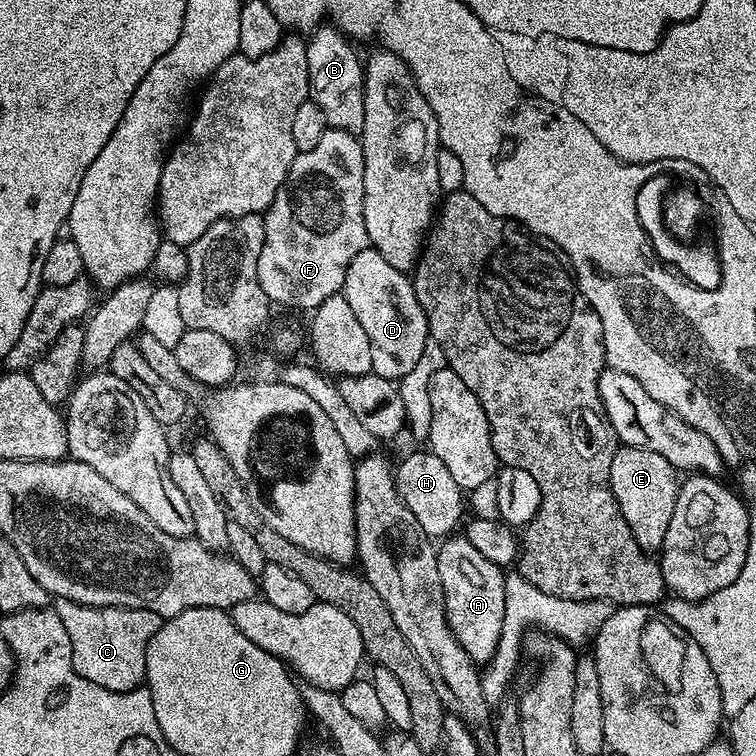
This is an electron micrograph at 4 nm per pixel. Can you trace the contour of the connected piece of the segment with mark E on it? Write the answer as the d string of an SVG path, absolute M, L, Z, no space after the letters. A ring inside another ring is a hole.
M629 444L617 447L614 462L610 462L610 486L618 502L618 510L622 510L622 518L626 518L630 534L634 534L634 542L638 542L646 553L659 553L666 542L666 530L670 530L670 518L674 518L676 505L676 476L677 469L666 462L662 454Z

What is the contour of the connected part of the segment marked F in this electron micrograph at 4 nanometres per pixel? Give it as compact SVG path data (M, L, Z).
M328 128L322 139L316 143L314 150L297 152L274 202L269 206L264 216L264 241L262 242L262 254L258 254L258 282L266 294L266 298L273 305L285 304L288 308L308 308L314 310L326 298L337 295L343 289L346 270L350 262L354 262L354 254L358 254L364 248L369 247L368 235L366 234L366 222L364 221L364 155L360 145L360 137L350 134L346 130Z

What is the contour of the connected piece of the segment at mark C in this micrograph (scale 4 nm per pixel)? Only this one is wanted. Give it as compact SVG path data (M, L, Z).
M60 597L53 601L52 609L66 627L71 662L80 677L116 693L129 692L145 681L146 646L164 624L160 615L141 608L90 607Z

